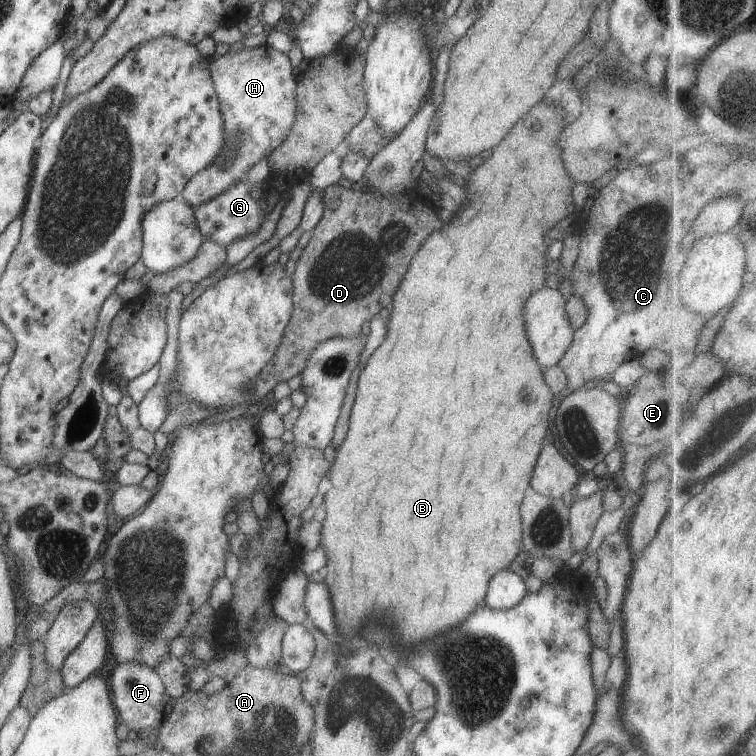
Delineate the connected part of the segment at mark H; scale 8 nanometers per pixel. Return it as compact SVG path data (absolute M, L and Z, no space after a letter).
M267 44L252 48L236 47L223 55L213 56L209 62L209 71L222 113L224 142L218 156L186 183L180 198L188 201L192 207L211 201L228 187L236 184L260 160L268 158L269 154L281 145L290 134L296 120L297 79L292 70L288 55Z

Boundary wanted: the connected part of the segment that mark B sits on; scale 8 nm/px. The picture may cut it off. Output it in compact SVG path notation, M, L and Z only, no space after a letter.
M542 100L540 104L536 104L530 112L526 113L526 118L519 120L510 130L509 133L502 139L502 142L494 148L492 156L488 160L484 160L479 166L473 167L473 171L467 176L466 180L460 182L466 182L466 196L468 196L468 202L460 208L460 212L452 218L452 222L444 224L440 230L436 228L436 232L432 232L428 238L425 238L422 241L422 246L419 246L419 249L414 253L412 260L410 261L409 267L407 268L406 274L400 282L397 291L394 293L392 302L390 304L391 314L390 314L390 324L388 324L386 338L384 342L378 346L378 350L372 352L366 364L366 370L362 370L360 376L358 377L356 392L356 402L352 405L351 413L349 416L349 427L346 438L341 444L340 448L337 450L335 461L331 466L328 476L330 476L330 482L334 488L328 490L328 494L324 495L326 498L326 518L324 518L324 528L322 528L322 546L328 550L328 574L326 574L326 584L330 588L330 594L332 594L332 600L334 600L334 616L336 616L336 622L338 622L338 628L342 632L342 636L346 640L354 638L358 634L358 630L368 622L368 618L374 618L374 616L384 616L390 624L392 624L392 632L396 634L398 642L402 646L414 646L438 632L444 632L452 626L456 626L458 622L462 622L468 614L473 613L479 605L485 604L485 596L487 593L487 584L490 582L490 579L501 570L508 568L510 563L514 559L518 559L518 555L521 553L523 548L523 538L522 538L522 523L520 515L518 514L518 506L520 502L524 500L524 497L530 491L531 478L535 469L535 464L537 463L538 455L543 449L543 446L546 444L546 436L550 436L548 430L548 422L550 422L550 408L552 408L552 400L554 398L554 393L550 390L550 387L546 384L543 368L539 365L539 362L534 358L533 348L531 342L528 342L528 336L526 336L526 328L524 328L524 318L522 318L522 308L526 304L526 298L544 288L546 280L546 250L548 250L548 230L560 222L562 218L569 219L570 214L577 212L574 208L574 204L568 204L564 200L572 200L573 196L571 194L572 187L576 184L573 181L573 178L568 174L568 171L565 169L565 164L563 161L563 154L561 153L561 146L559 145L559 136L560 133L564 130L566 124L563 119L563 114L561 113L561 108L553 105L552 103L547 103Z

